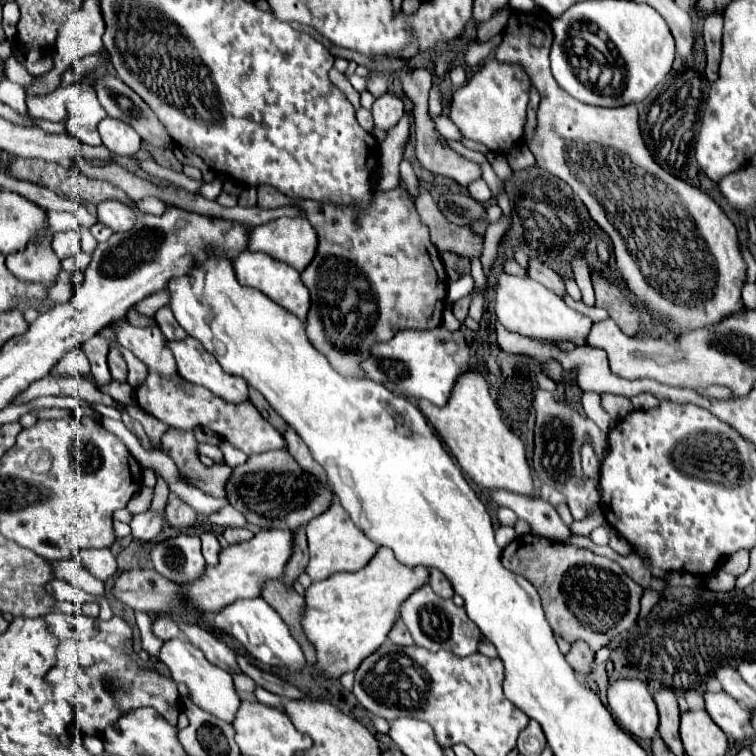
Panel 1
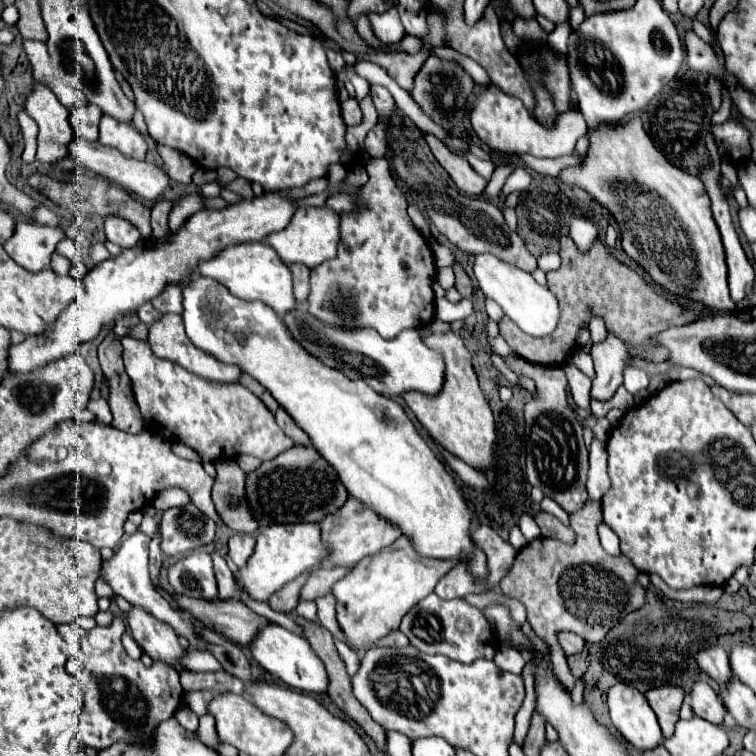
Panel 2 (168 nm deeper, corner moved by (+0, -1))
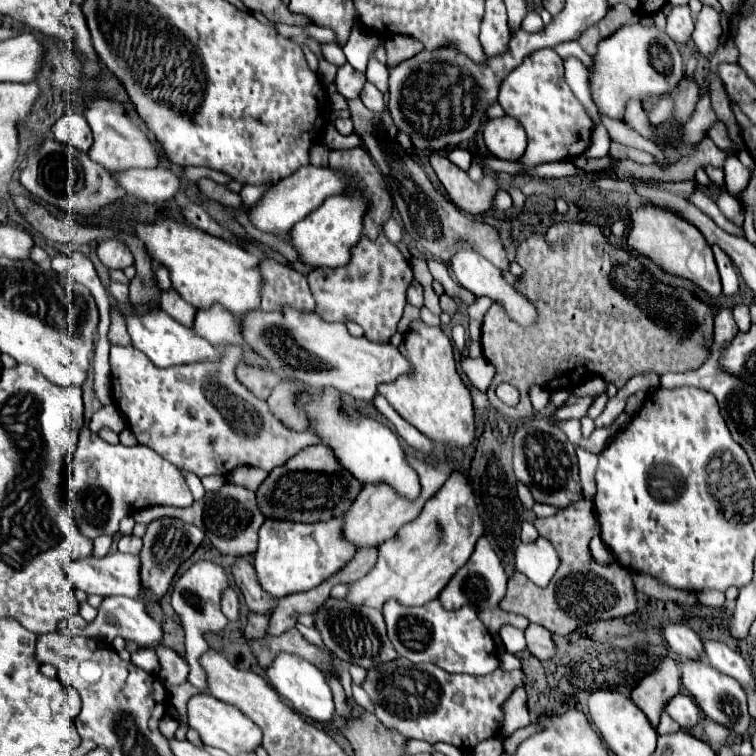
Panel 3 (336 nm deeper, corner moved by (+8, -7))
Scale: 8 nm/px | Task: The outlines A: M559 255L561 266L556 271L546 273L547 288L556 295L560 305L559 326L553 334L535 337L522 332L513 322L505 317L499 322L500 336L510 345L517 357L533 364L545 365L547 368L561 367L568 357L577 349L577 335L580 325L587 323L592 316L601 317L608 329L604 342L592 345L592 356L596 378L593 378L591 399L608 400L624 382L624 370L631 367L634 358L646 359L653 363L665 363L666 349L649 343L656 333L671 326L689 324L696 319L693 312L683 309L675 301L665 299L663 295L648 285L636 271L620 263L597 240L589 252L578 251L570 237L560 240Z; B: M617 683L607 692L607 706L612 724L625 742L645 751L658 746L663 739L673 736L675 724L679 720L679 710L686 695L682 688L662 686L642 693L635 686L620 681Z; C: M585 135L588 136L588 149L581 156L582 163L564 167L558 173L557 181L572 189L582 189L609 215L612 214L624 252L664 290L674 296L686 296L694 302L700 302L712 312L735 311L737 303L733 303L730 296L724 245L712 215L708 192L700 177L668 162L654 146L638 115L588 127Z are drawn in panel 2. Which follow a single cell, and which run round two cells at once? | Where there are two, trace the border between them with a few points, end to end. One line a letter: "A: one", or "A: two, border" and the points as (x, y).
A: two, border (608, 331), (617, 334), (629, 346), (630, 351), (637, 356)
B: two, border (645, 693), (644, 695), (656, 716), (663, 738)
C: one

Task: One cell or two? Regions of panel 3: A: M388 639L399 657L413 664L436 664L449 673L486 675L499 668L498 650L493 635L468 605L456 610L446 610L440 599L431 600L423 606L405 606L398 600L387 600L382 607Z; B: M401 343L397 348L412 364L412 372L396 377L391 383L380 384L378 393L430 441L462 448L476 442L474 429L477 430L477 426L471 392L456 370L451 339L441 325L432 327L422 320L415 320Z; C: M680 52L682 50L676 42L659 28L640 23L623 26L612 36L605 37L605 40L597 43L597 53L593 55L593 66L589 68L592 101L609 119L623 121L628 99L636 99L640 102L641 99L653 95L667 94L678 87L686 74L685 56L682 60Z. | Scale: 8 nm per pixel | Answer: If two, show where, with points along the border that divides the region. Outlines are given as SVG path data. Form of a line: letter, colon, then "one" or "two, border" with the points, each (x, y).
A: one
B: one
C: one

